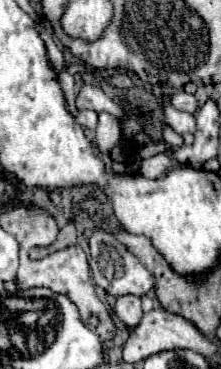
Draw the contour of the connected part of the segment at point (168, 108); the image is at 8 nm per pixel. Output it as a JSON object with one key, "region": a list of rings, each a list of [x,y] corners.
{"region":[[[163,95],[163,117],[167,121],[167,125],[173,127],[173,131],[177,135],[183,137],[183,143],[189,145],[193,143],[193,133],[195,133],[195,117],[191,113],[183,113],[183,111],[177,111],[171,103],[169,103],[169,97]]]}

